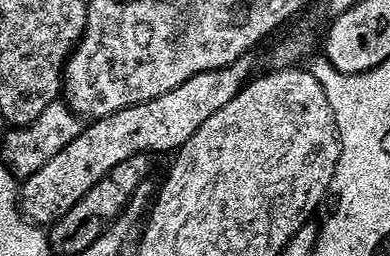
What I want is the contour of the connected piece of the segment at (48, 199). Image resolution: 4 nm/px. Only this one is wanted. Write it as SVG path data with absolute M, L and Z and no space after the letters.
M250 57L241 58L223 70L201 72L201 76L193 76L193 80L173 88L173 92L165 92L165 96L157 96L157 100L92 121L67 148L22 183L21 210L27 221L40 228L50 227L65 217L107 173L130 157L182 150L206 122L213 120L248 85L251 61Z

